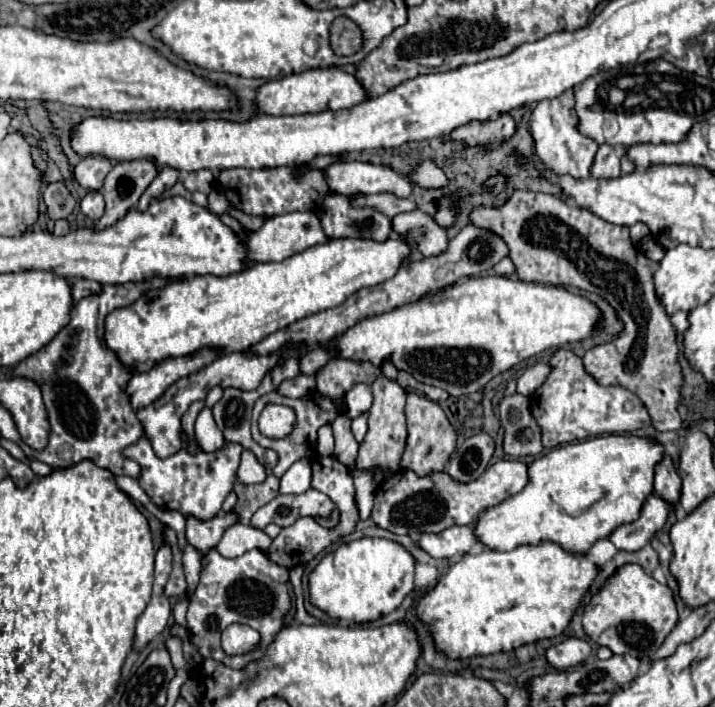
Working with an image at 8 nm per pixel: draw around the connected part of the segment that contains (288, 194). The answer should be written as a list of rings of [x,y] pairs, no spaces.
[[[275,167],[269,171],[245,171],[245,169],[229,169],[227,175],[217,175],[217,189],[239,209],[249,215],[281,215],[293,211],[315,211],[321,205],[321,199],[329,193],[329,187],[323,179],[321,171],[309,171],[301,177],[295,177],[287,167]]]

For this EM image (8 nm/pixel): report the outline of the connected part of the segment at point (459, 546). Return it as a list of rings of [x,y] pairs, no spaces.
[[[467,525],[467,527],[449,527],[437,535],[421,535],[417,543],[431,557],[449,559],[449,557],[463,557],[477,541],[479,539],[473,527]]]

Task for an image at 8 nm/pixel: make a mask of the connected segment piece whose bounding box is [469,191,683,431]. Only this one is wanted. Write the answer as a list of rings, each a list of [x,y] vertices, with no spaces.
[[[515,191],[505,205],[501,207],[473,207],[471,223],[477,227],[485,227],[495,231],[509,243],[509,257],[517,267],[517,275],[523,281],[555,285],[555,287],[577,287],[583,291],[591,291],[601,295],[619,315],[623,321],[621,333],[603,345],[591,347],[585,357],[585,369],[597,379],[601,385],[623,385],[645,403],[651,415],[651,425],[657,431],[679,431],[683,427],[679,415],[679,401],[681,401],[681,365],[679,365],[679,345],[677,345],[677,331],[671,319],[665,315],[663,307],[657,301],[655,287],[653,287],[653,273],[657,271],[659,263],[649,261],[641,247],[635,245],[629,237],[629,227],[619,227],[605,223],[597,215],[577,205],[567,205],[563,199],[545,193],[531,193],[531,191]]]

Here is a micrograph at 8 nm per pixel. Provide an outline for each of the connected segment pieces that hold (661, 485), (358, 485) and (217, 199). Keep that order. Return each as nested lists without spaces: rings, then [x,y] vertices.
[[[665,457],[655,471],[655,493],[667,501],[669,505],[677,507],[681,497],[681,477],[677,475],[669,457]]]
[[[355,469],[352,472],[355,487],[355,503],[357,503],[357,511],[359,511],[359,521],[367,521],[371,517],[371,509],[373,509],[373,499],[375,499],[375,481],[367,471],[359,471]]]
[[[211,191],[209,193],[209,211],[215,215],[221,215],[227,209],[229,209],[229,201],[219,191]]]

